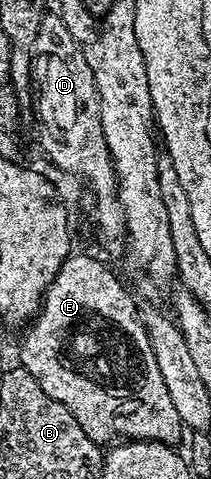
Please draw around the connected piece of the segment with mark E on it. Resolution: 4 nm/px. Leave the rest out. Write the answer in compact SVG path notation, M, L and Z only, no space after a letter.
M73 253L65 260L59 273L55 273L55 281L51 281L51 285L45 291L45 298L41 300L40 311L37 312L32 322L24 328L26 331L25 336L21 339L20 366L25 367L27 373L31 373L31 377L35 377L35 381L39 381L39 386L43 388L43 393L47 393L47 397L55 397L55 401L59 401L63 405L67 405L67 409L71 409L71 417L75 417L75 421L79 421L79 425L83 425L83 433L87 433L87 437L91 437L91 441L98 445L138 439L145 439L148 443L177 445L181 434L183 434L181 418L171 401L171 396L167 393L167 385L163 382L163 373L159 373L159 365L155 362L155 353L151 353L151 341L143 329L138 311L138 304L133 304L128 289L117 280L116 273L107 264L100 263L99 260L92 259L89 255Z

